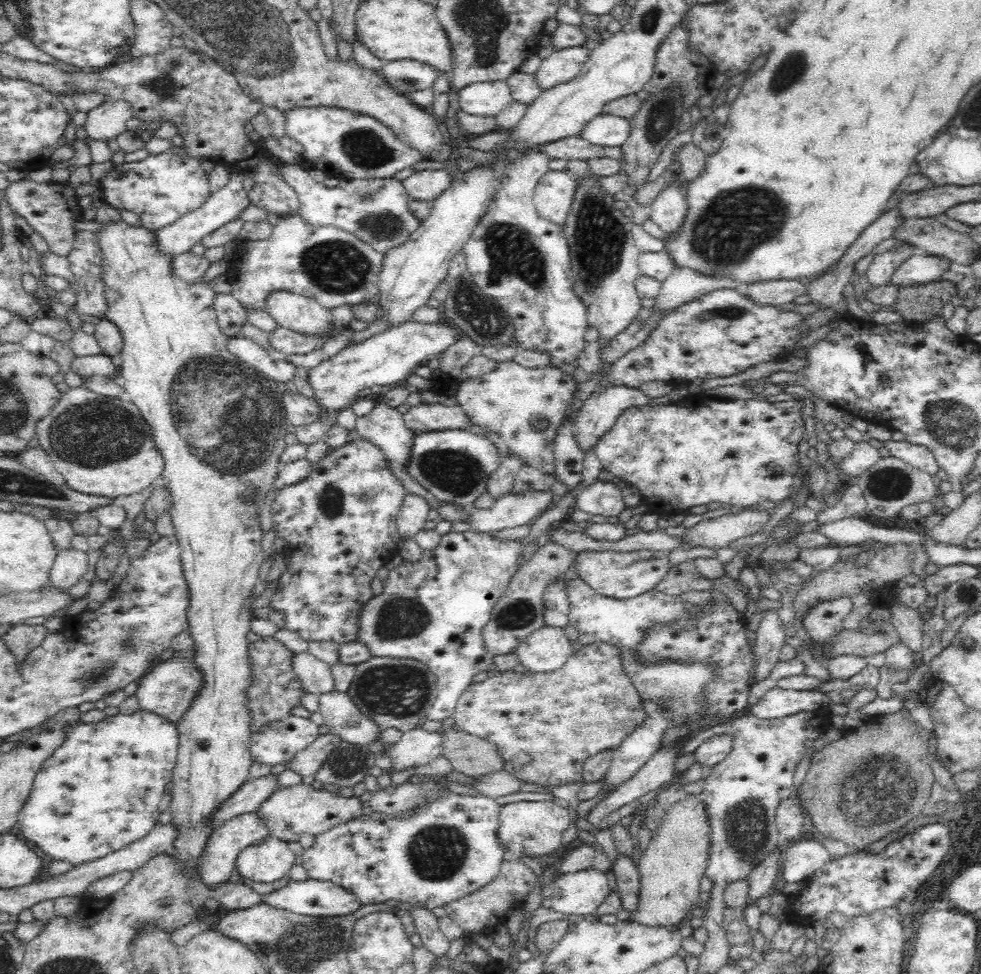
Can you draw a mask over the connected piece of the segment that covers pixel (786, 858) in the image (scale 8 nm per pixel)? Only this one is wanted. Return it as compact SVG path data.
M810 836L801 837L790 848L783 849L783 878L785 882L804 882L832 859L822 843L810 840Z

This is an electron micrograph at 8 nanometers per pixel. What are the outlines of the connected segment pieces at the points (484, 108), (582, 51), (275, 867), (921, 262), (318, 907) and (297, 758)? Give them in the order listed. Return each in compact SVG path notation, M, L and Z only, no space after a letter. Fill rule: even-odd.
M506 80L472 82L459 90L460 110L478 116L496 116L512 102Z
M585 46L556 49L550 56L542 59L535 72L536 82L542 90L548 90L563 82L570 82L578 76L590 53L591 50Z
M266 837L258 844L246 846L238 852L236 858L236 874L241 878L254 880L258 883L275 883L279 878L289 874L288 870L294 866L295 854L288 849L288 843L279 838Z
M910 255L894 271L891 276L891 284L896 286L921 285L942 278L945 272L950 270L952 262L945 257L936 255Z
M306 878L306 880L290 879L284 886L274 887L270 892L260 894L260 899L264 904L307 916L343 916L342 914L350 914L361 906L356 896L343 889L342 886L330 881L319 881L312 878Z
M332 733L320 734L304 750L294 754L286 768L294 771L301 778L315 776L328 754L340 744L341 738Z

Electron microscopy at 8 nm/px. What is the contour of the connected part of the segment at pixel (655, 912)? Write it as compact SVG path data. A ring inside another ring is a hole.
M688 795L667 810L640 857L637 867L641 882L640 896L637 911L630 920L644 926L660 927L678 926L685 918L689 918L701 891L699 884L704 876L710 846L708 834L708 813L698 796Z

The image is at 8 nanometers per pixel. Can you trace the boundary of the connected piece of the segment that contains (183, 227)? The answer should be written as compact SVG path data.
M232 170L229 176L229 182L218 192L214 192L209 198L194 212L190 212L178 218L177 222L170 224L169 226L160 228L153 232L155 234L156 249L168 257L174 258L176 255L188 252L196 243L200 243L202 238L205 238L208 234L218 230L231 222L238 219L242 210L245 210L251 203L248 193L244 191L243 181L245 179L245 172Z

